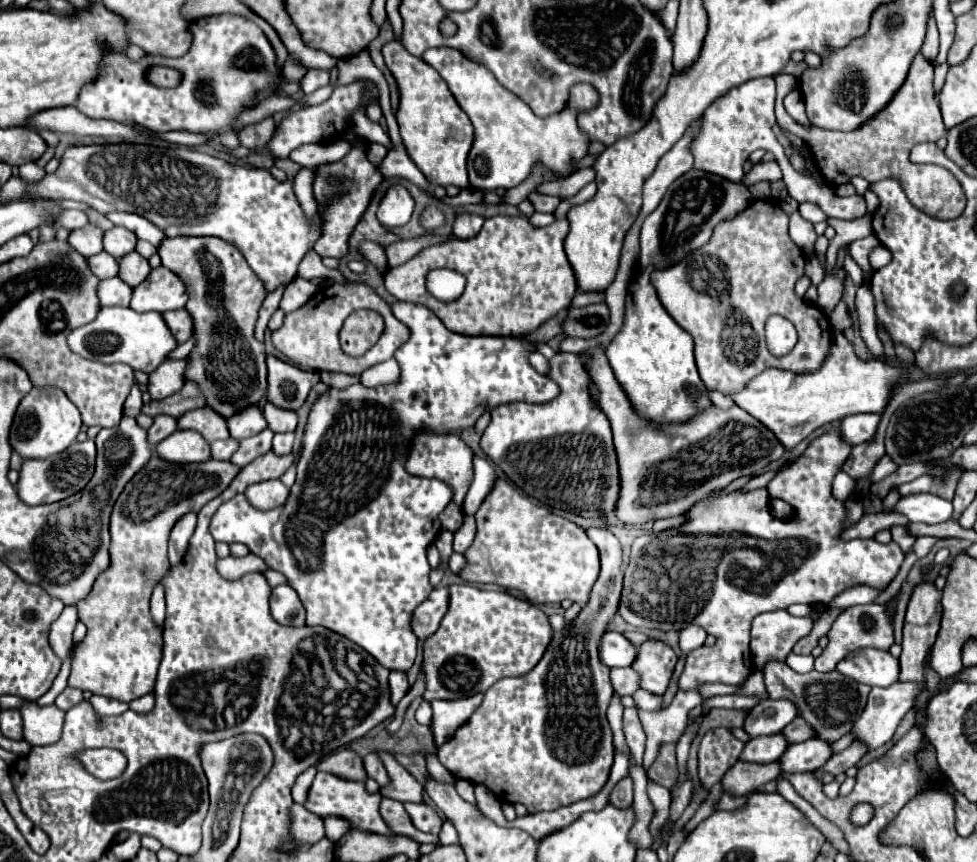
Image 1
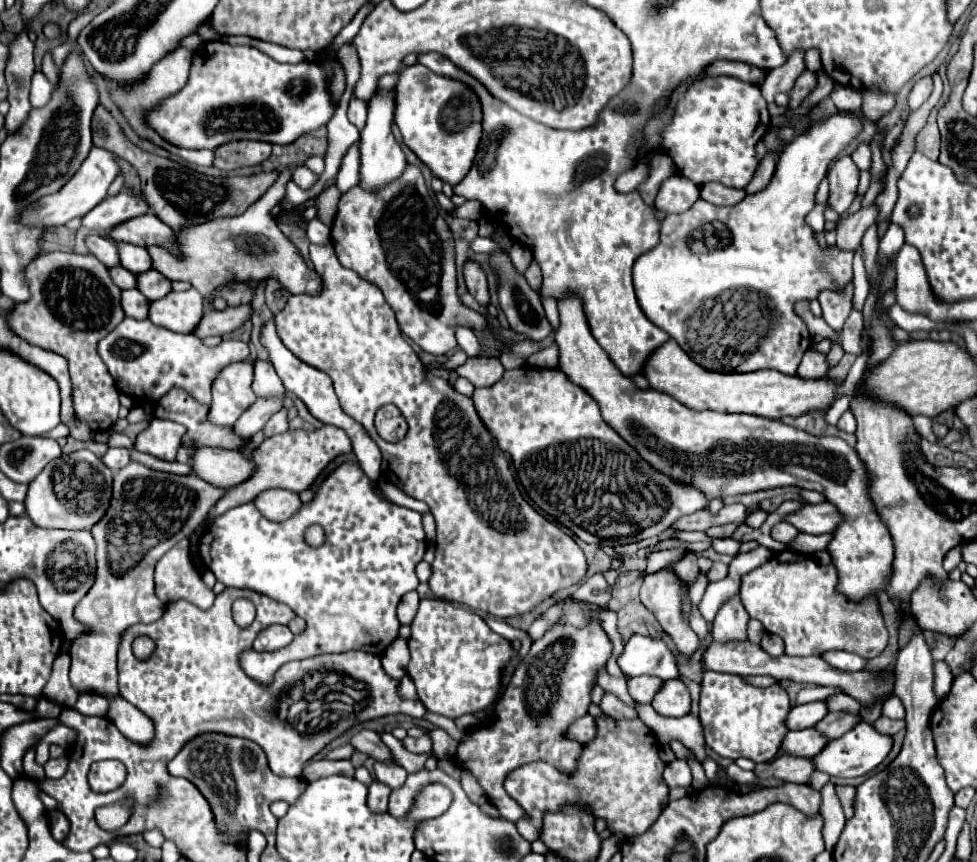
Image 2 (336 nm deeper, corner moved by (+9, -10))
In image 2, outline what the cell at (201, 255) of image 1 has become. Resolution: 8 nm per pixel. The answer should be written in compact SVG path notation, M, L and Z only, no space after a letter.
M154 213L140 215L140 219L132 219L116 227L116 231L110 231L110 237L114 241L126 241L126 243L140 245L140 247L158 245L172 253L178 251L176 233L166 223L162 223Z

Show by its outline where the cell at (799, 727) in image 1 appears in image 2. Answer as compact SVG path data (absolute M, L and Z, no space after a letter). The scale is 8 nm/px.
M828 713L822 721L818 721L814 727L826 737L836 739L848 733L860 719L852 719L852 715L840 715L840 713Z

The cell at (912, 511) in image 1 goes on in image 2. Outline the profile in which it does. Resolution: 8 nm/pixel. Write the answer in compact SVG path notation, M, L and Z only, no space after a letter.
M824 501L820 505L804 505L800 511L792 513L788 519L796 529L802 533L812 533L812 535L822 535L822 533L832 533L838 529L838 525L844 521L844 515L832 507L832 503Z

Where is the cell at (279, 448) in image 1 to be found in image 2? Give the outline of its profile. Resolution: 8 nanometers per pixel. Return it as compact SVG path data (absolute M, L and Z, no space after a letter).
M280 409L276 415L270 417L270 421L264 427L264 437L272 437L276 433L284 433L288 431L288 421L286 421L286 411Z

